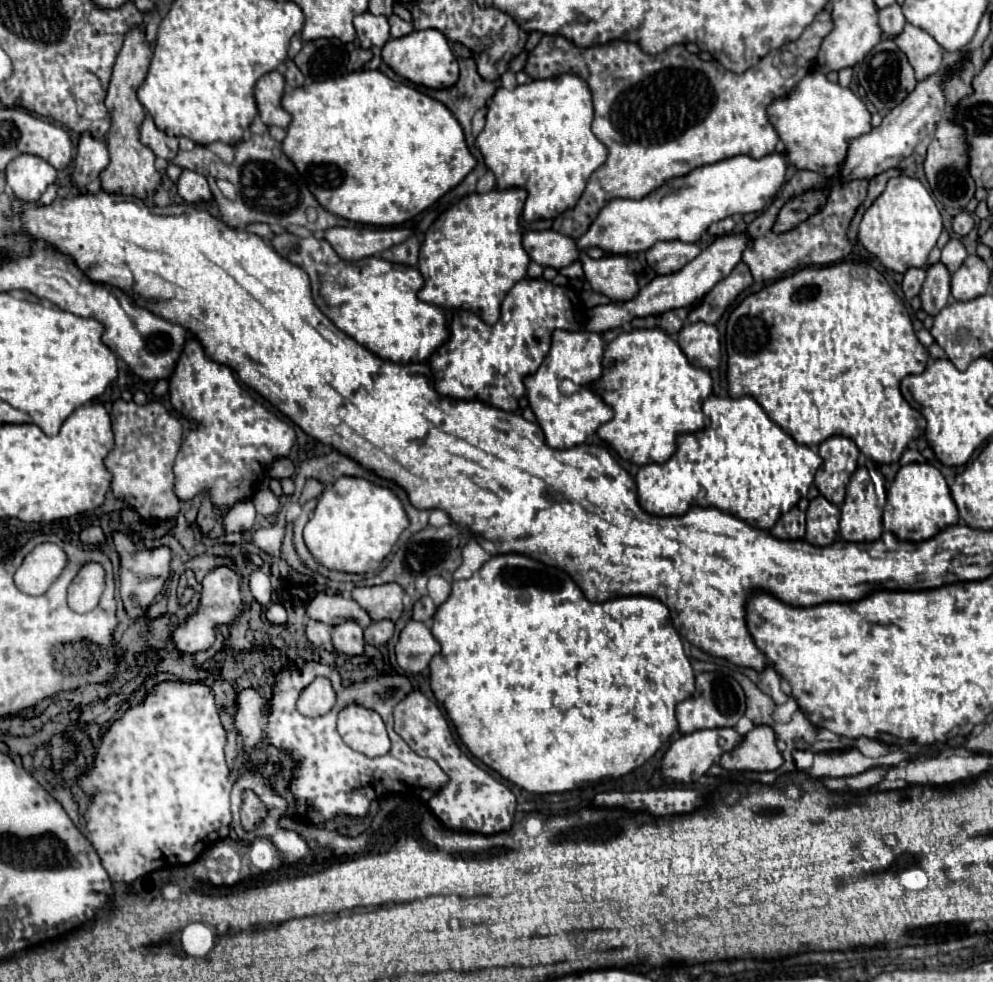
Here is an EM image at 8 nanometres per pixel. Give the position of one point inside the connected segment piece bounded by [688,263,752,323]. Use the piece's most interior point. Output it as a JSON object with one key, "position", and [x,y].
{"position":[715,302]}

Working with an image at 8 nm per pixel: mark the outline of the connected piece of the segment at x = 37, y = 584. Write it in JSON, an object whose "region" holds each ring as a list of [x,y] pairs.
{"region":[[[54,543],[38,545],[24,557],[24,563],[18,567],[14,575],[14,581],[18,589],[26,595],[44,595],[50,583],[58,579],[66,563],[68,555],[62,551],[62,547]]]}

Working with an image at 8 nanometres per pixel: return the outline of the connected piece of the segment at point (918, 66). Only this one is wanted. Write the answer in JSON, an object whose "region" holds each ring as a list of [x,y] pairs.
{"region":[[[908,23],[902,31],[902,35],[898,35],[894,41],[906,53],[912,69],[916,71],[918,81],[922,81],[942,69],[944,51],[936,43],[936,39],[930,37],[928,33],[924,33],[922,29]]]}

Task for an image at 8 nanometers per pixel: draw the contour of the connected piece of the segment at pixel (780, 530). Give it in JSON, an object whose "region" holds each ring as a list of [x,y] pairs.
{"region":[[[798,507],[783,514],[770,533],[778,539],[801,539],[806,532],[806,516]]]}

